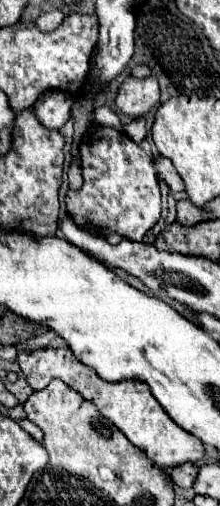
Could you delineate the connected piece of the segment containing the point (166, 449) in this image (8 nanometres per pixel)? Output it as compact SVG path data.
M48 348L48 350L34 350L34 352L20 352L18 354L20 368L28 380L28 384L34 390L42 390L50 380L60 378L70 388L82 394L88 402L92 402L98 412L116 424L116 428L122 430L122 434L140 450L148 454L148 458L158 464L158 468L174 468L186 462L198 462L204 456L204 446L198 438L194 438L190 432L182 430L168 414L166 410L156 402L150 388L144 382L138 380L126 380L118 384L102 382L94 370L84 366L74 358L74 354L68 348Z

